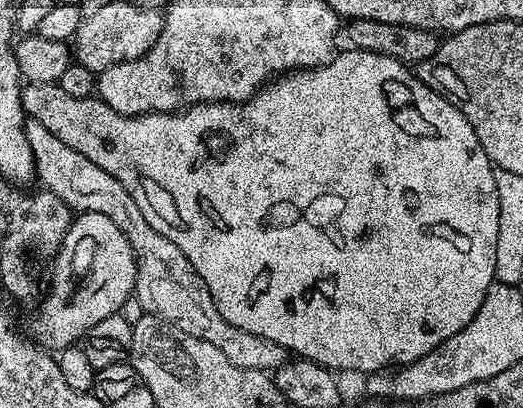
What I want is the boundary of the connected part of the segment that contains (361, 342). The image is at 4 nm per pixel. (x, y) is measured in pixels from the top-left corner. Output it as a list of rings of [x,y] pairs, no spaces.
[[[347,48],[344,54],[343,51],[336,53],[335,57],[330,62],[326,62],[324,66],[316,66],[313,70],[297,70],[286,76],[276,77],[263,85],[248,102],[238,104],[198,102],[195,106],[188,106],[186,110],[176,110],[170,114],[138,114],[132,118],[109,108],[98,96],[89,98],[69,96],[67,93],[61,92],[58,84],[49,86],[27,84],[23,86],[23,113],[30,121],[45,124],[45,128],[49,128],[49,132],[53,132],[53,136],[57,136],[57,140],[62,140],[63,143],[69,144],[69,148],[81,152],[81,156],[85,156],[85,160],[93,160],[93,164],[97,164],[97,168],[105,168],[105,172],[109,172],[109,176],[113,176],[121,183],[125,192],[129,192],[129,196],[133,196],[137,208],[141,208],[145,220],[149,220],[149,224],[153,224],[153,228],[157,228],[157,232],[161,232],[161,236],[165,236],[165,240],[173,240],[173,244],[177,244],[177,248],[181,248],[181,252],[185,252],[185,260],[189,260],[189,264],[193,264],[197,276],[201,276],[201,280],[205,280],[205,284],[209,288],[209,296],[213,296],[213,304],[217,304],[217,312],[221,312],[221,316],[225,316],[225,320],[229,320],[229,324],[233,324],[245,332],[253,332],[253,336],[265,336],[265,340],[273,340],[273,344],[281,344],[292,355],[307,358],[318,366],[324,366],[326,370],[332,372],[356,370],[357,373],[363,374],[362,376],[370,376],[376,370],[386,370],[396,364],[410,366],[411,363],[421,360],[421,356],[433,352],[433,348],[437,348],[445,340],[449,340],[449,336],[457,336],[457,332],[461,332],[461,328],[465,328],[465,324],[469,324],[469,320],[473,320],[473,316],[477,314],[477,308],[481,308],[481,300],[485,300],[485,292],[489,292],[489,288],[495,282],[497,220],[499,219],[497,186],[494,183],[496,167],[491,165],[491,157],[487,155],[485,148],[481,148],[481,140],[477,140],[477,132],[473,132],[473,124],[469,124],[469,120],[463,115],[463,112],[457,109],[452,102],[445,100],[445,96],[441,96],[433,88],[425,85],[413,73],[412,67],[408,63],[397,60],[393,56],[381,56],[377,52]]]

